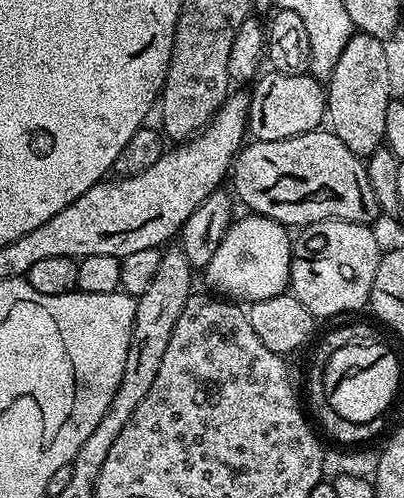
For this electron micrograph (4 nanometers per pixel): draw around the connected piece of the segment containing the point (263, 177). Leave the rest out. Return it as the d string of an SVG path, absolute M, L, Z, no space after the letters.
M326 127L292 139L251 140L243 144L234 158L232 181L233 177L233 196L242 200L251 214L279 221L287 227L365 218L368 186L363 158L348 151Z

